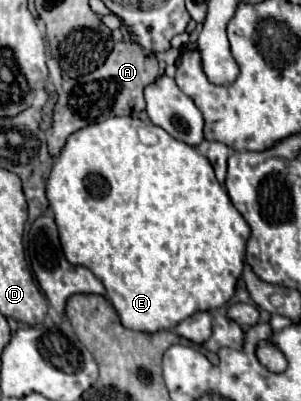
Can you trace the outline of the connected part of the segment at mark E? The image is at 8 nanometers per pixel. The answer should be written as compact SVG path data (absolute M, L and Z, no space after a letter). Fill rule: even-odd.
M110 117L102 123L88 125L76 131L74 135L70 135L70 139L66 141L62 153L58 155L52 167L52 173L46 185L46 195L50 201L50 209L54 211L54 219L58 225L60 243L62 243L66 259L72 265L88 267L102 281L102 285L106 287L106 295L110 303L114 305L114 309L118 311L118 317L124 327L134 331L144 331L144 333L156 333L164 329L174 329L182 319L194 315L194 311L214 311L224 307L230 301L230 297L236 293L236 283L242 277L242 267L246 257L246 239L250 239L250 225L246 223L246 219L242 219L242 215L238 215L236 207L230 203L226 189L218 183L214 169L204 155L200 155L194 147L178 139L172 139L164 129L156 125L148 125L148 123L146 123L146 129L150 129L158 137L158 141L154 145L144 145L138 133L142 125L144 123L134 117Z

